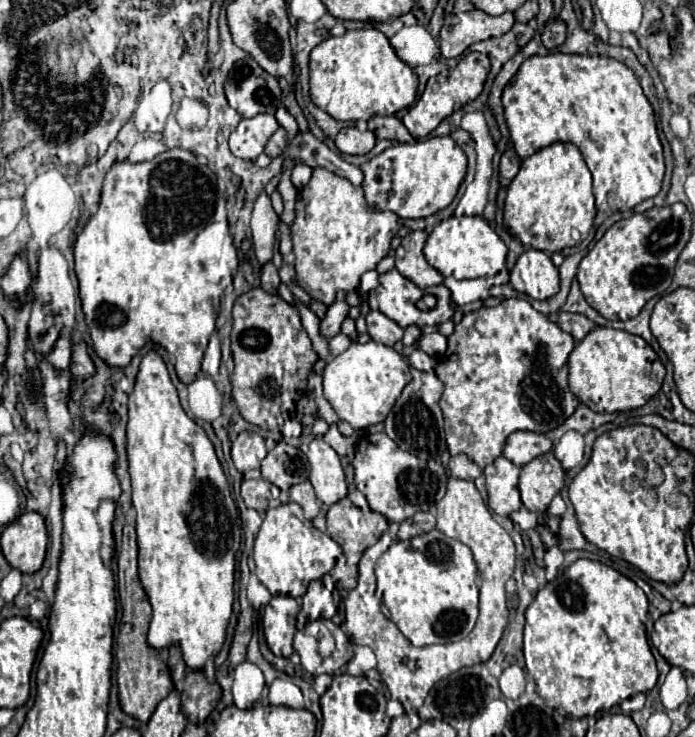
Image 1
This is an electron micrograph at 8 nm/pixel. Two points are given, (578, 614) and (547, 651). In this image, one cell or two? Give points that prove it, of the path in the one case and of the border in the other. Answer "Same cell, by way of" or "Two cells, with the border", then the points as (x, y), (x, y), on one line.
Same cell, by way of (555, 624)

